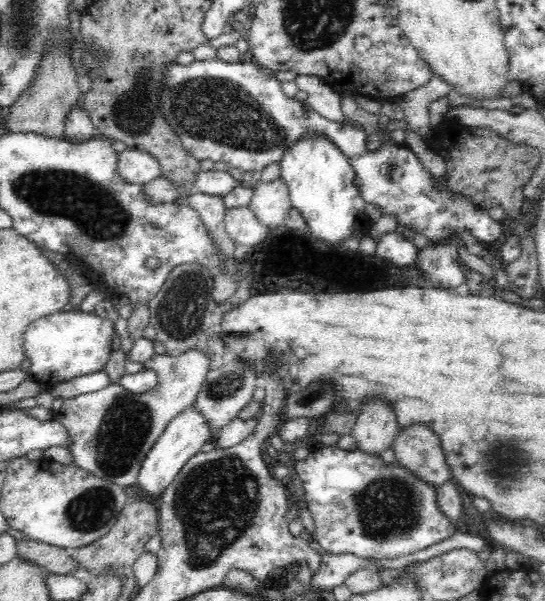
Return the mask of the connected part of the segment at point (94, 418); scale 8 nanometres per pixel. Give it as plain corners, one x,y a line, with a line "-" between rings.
199,349
185,351
179,357
155,355
149,366
157,373
158,385
142,394
127,392
111,384
103,389
64,400
56,419
69,432
69,451
77,467
96,477
119,485
126,491
138,483
143,459
163,433
166,423
183,413
196,401
207,375
210,358

